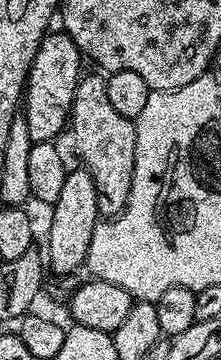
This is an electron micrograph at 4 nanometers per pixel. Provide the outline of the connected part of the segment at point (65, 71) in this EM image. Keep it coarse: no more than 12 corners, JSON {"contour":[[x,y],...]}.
{"contour":[[66,31],[40,42],[24,93],[34,142],[67,127],[84,55]]}

